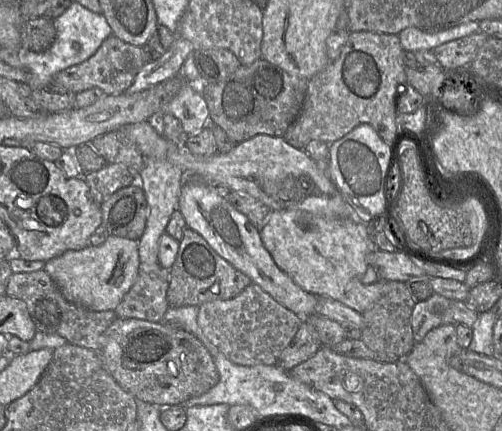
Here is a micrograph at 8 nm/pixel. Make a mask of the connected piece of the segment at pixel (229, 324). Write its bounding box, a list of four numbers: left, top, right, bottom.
[197,283,303,366]

